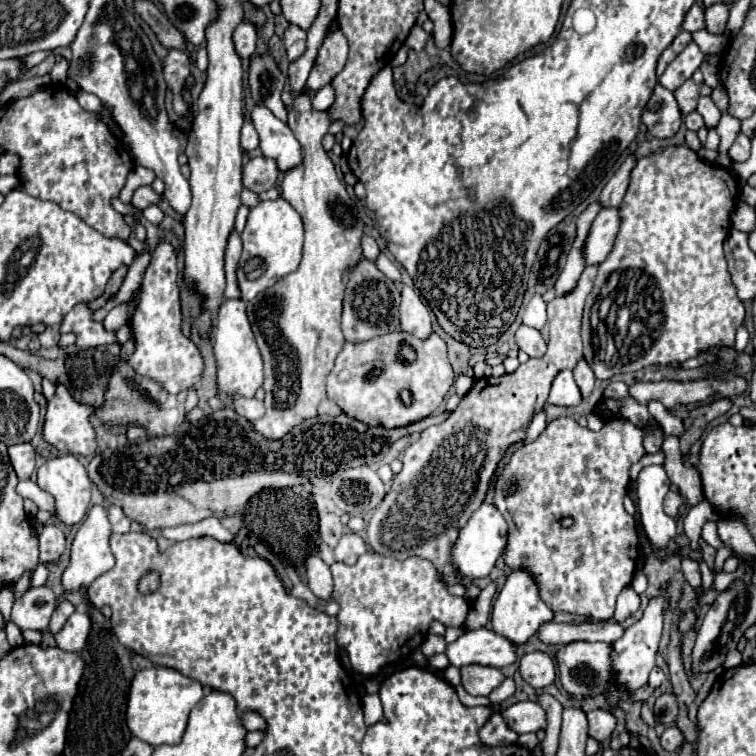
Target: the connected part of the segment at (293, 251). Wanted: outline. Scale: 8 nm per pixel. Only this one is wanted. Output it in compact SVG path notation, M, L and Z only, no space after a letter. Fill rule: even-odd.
M281 196L277 200L259 202L251 208L245 230L241 234L243 254L237 268L237 280L243 300L253 300L259 292L275 284L275 280L293 272L301 260L303 246L303 222L299 212Z

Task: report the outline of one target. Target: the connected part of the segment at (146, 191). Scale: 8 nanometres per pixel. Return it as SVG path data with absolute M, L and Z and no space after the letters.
M139 186L135 192L133 192L133 198L131 198L131 206L137 208L137 210L145 210L149 204L155 204L159 202L161 196L153 192L151 186Z

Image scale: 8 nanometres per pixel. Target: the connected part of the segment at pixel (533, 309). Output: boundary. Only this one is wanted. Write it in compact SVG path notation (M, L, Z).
M535 294L531 298L531 302L527 304L525 308L525 314L523 314L523 324L525 326L531 326L531 328L537 328L541 330L545 324L547 324L547 312L545 312L545 302L539 294Z

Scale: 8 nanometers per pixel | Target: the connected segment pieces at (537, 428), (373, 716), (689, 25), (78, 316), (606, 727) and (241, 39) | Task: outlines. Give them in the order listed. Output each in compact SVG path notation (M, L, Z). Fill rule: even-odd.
M541 410L541 412L535 414L535 418L533 418L533 422L531 422L531 426L529 426L529 430L527 430L527 436L525 436L525 442L535 440L535 438L543 432L545 424L547 424L547 416L545 416L545 410Z
M367 694L363 698L363 712L365 712L365 724L371 726L375 722L379 722L383 718L383 710L381 710L381 700L377 694Z
M693 4L689 8L689 12L685 14L685 30L687 32L695 32L695 30L703 30L705 28L705 20L703 20L703 8Z
M77 304L61 322L61 334L73 332L77 336L77 346L101 346L115 342L115 332L107 332L101 322L91 318L87 304Z
M591 710L587 712L589 718L589 736L593 736L597 742L605 742L611 738L613 730L617 728L617 718L609 710Z
M241 22L239 28L235 28L233 32L233 42L235 42L235 50L241 58L249 58L255 52L255 44L257 44L257 30L253 24L249 22Z

